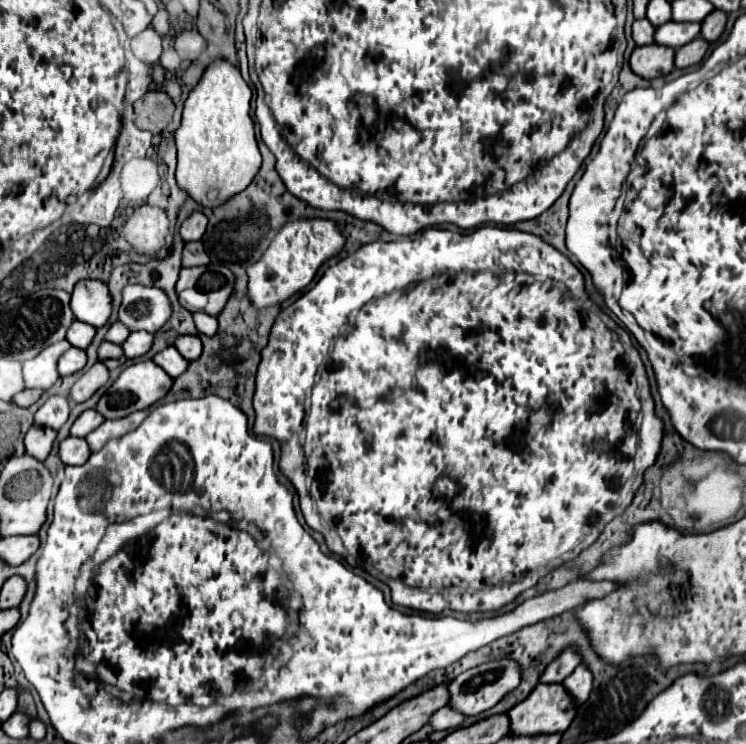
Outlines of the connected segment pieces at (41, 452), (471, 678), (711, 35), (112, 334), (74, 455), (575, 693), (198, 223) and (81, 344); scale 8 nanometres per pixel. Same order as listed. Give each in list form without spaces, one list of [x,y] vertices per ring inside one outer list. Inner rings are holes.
[[[31,425],[27,435],[25,435],[25,449],[31,457],[43,461],[51,447],[53,447],[53,441],[55,441],[55,435],[57,431],[49,429],[49,427],[43,427],[43,425]]]
[[[513,661],[483,663],[479,667],[473,667],[473,669],[461,673],[459,677],[455,677],[449,683],[449,687],[447,687],[449,689],[449,703],[447,703],[447,707],[461,713],[463,717],[479,715],[479,713],[491,709],[493,705],[497,705],[509,691],[513,691],[517,687],[519,679],[521,679],[519,669],[517,669],[517,665],[513,665]]]
[[[713,11],[709,13],[709,17],[705,17],[705,21],[701,23],[701,37],[705,41],[717,41],[719,35],[723,33],[725,29],[725,21],[727,21],[727,13],[725,11]]]
[[[119,321],[113,323],[105,335],[105,341],[111,341],[111,343],[123,343],[127,337],[129,337],[129,329],[125,325],[121,325]]]
[[[67,437],[59,445],[59,457],[65,465],[83,465],[89,459],[89,455],[91,455],[89,445],[83,439]]]
[[[585,665],[575,667],[575,671],[563,681],[563,687],[567,689],[567,693],[573,697],[573,701],[579,705],[583,701],[587,701],[589,691],[591,691],[591,673],[585,669]]]
[[[193,211],[179,227],[179,235],[183,241],[199,241],[205,233],[205,227],[207,227],[207,217],[201,211]]]
[[[73,321],[69,331],[67,331],[67,341],[73,345],[73,347],[79,347],[79,349],[87,349],[91,339],[95,335],[95,329],[93,325],[85,325],[81,321]]]

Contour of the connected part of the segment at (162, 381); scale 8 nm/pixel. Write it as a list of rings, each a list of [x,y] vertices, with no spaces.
[[[139,361],[129,365],[119,377],[117,381],[101,395],[95,411],[99,411],[105,419],[121,419],[131,415],[133,411],[141,411],[147,409],[149,405],[153,405],[155,401],[159,401],[161,397],[165,397],[165,393],[169,391],[173,379],[161,369],[157,367],[153,361]]]

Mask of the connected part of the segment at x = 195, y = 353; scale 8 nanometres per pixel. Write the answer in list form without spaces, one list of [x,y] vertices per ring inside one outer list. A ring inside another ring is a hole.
[[[179,335],[175,339],[175,349],[187,359],[193,361],[201,355],[201,339],[197,335]]]

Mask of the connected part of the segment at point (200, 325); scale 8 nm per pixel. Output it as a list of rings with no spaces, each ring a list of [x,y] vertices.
[[[193,313],[193,321],[199,333],[203,335],[213,335],[217,331],[217,319],[207,313]]]

